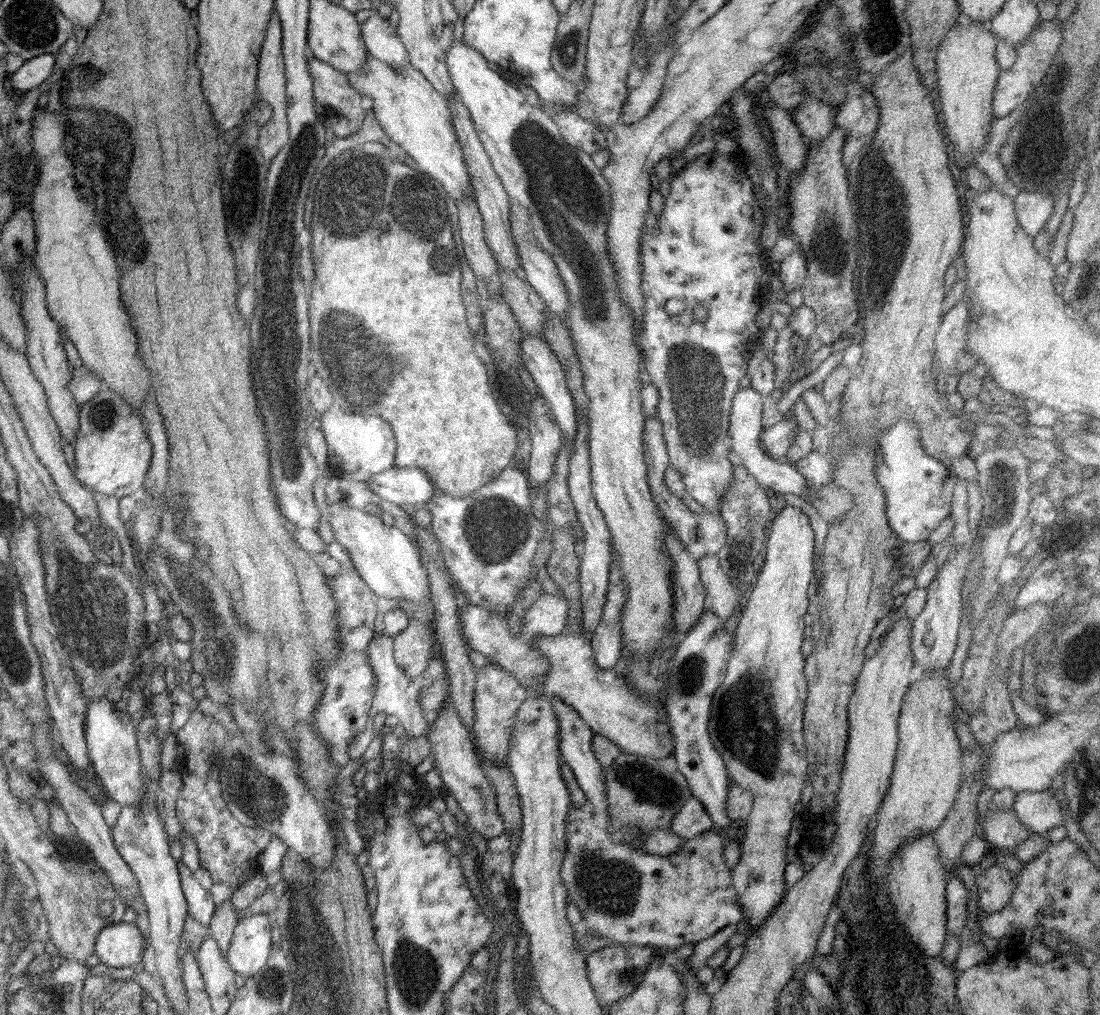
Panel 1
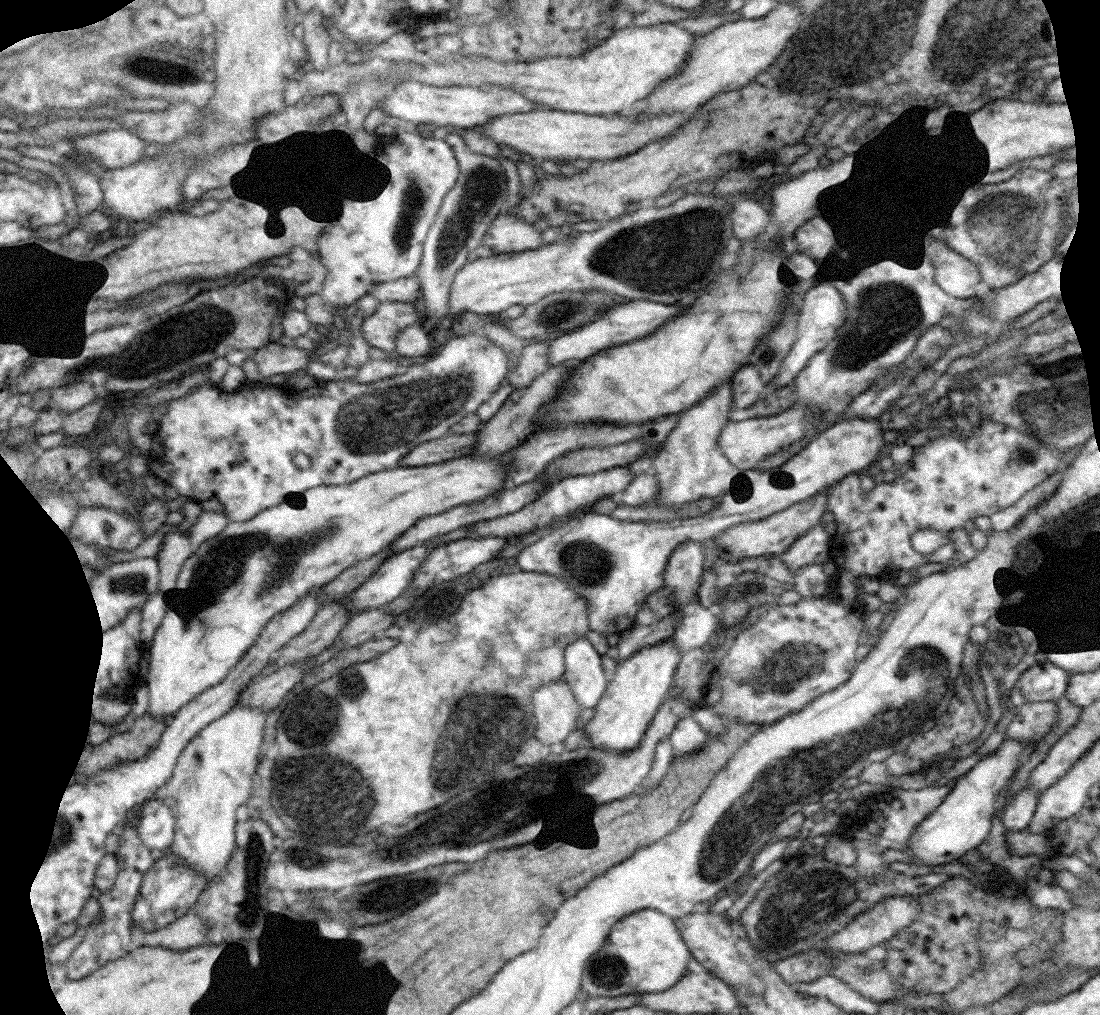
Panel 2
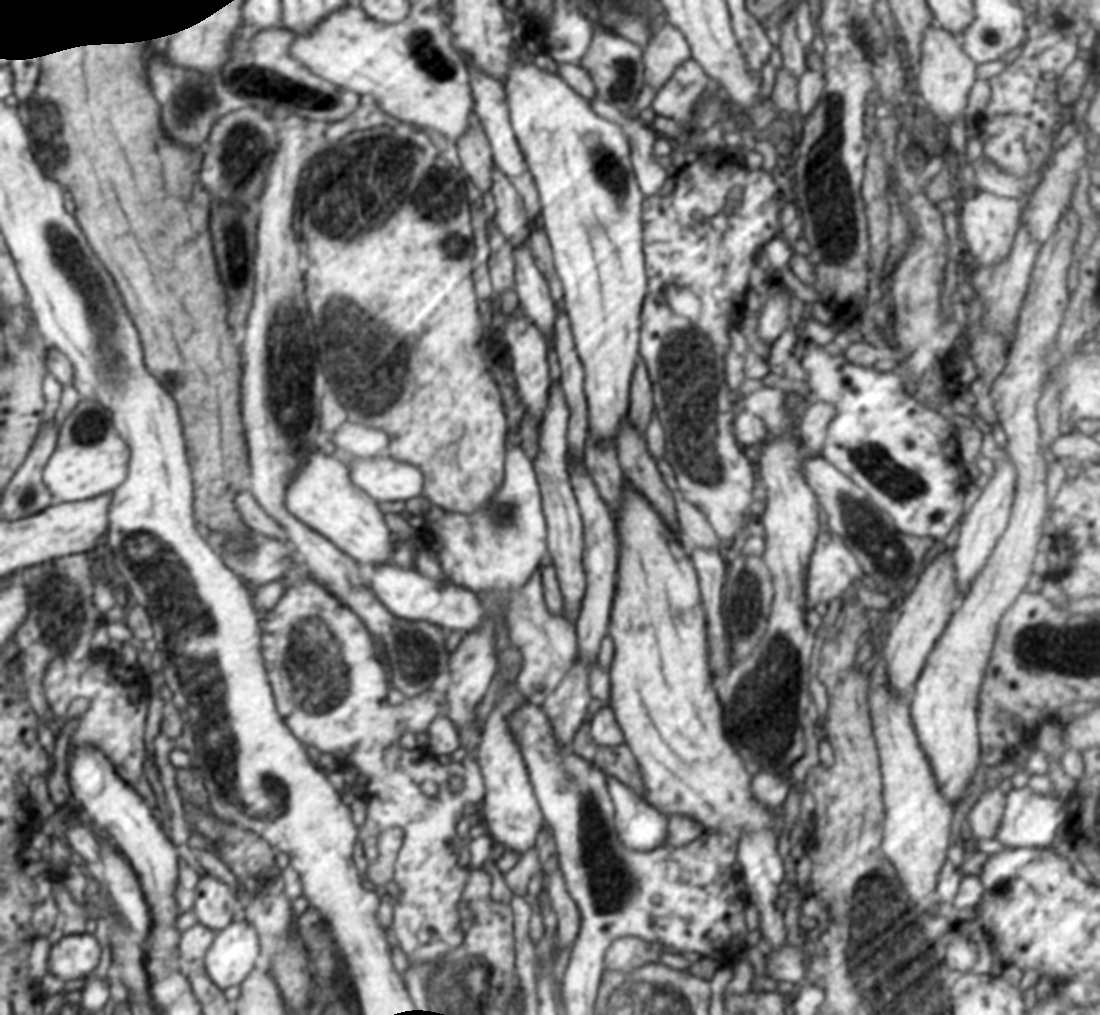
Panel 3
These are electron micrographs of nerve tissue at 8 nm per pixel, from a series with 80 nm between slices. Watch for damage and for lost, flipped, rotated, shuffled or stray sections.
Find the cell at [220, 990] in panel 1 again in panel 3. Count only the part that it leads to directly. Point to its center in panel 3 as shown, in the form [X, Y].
[195, 942]

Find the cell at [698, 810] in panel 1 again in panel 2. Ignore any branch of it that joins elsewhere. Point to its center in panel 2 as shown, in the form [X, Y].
[803, 271]

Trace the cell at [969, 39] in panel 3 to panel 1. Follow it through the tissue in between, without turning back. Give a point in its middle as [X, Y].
[1019, 18]

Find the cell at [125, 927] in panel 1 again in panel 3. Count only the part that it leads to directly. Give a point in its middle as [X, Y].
[76, 956]

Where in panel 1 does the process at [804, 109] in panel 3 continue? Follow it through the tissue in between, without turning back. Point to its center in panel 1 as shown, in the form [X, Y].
[816, 120]

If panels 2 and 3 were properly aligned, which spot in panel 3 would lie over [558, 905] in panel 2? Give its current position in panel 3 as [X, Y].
[174, 399]

